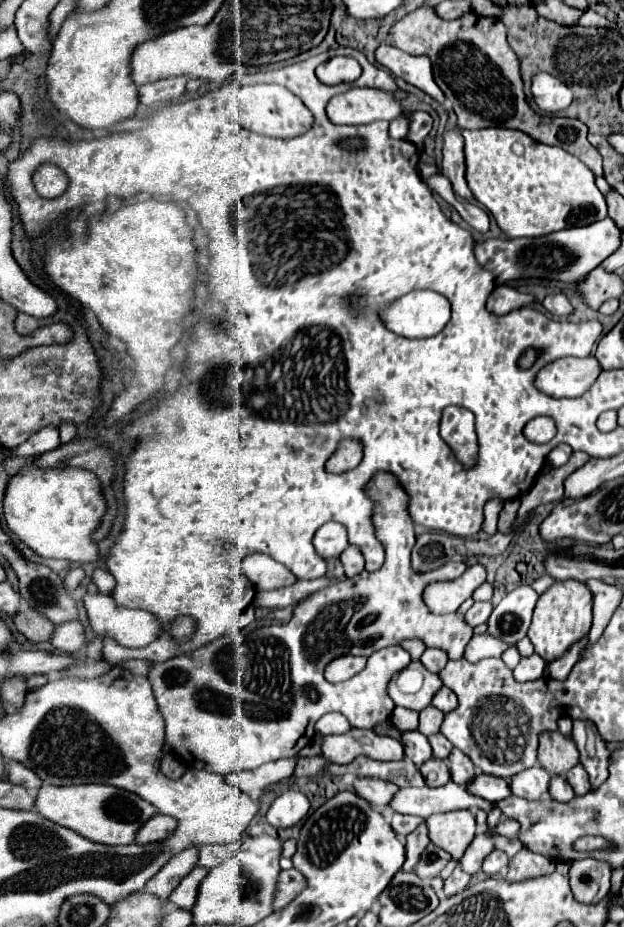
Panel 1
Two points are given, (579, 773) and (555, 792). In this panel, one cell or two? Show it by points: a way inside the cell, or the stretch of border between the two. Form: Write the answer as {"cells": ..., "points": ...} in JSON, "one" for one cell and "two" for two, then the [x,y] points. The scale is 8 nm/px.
{"cells":"two","points":[[565,776],[568,780],[568,783],[574,788],[575,794],[577,796]]}

